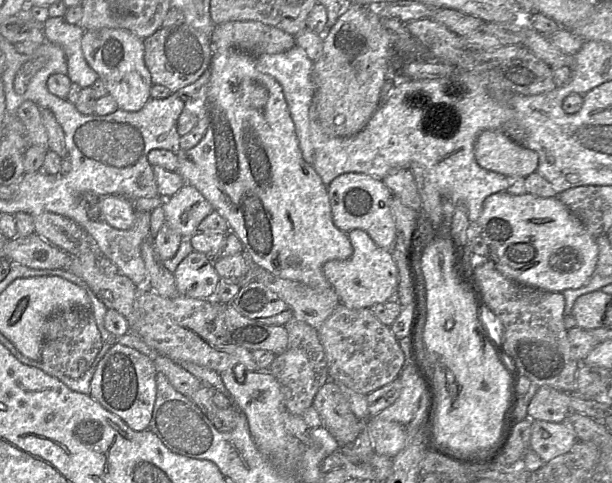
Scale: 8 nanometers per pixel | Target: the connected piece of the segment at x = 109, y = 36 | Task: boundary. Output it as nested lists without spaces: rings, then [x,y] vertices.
[[[103,28],[86,31],[81,46],[87,63],[104,83],[108,94],[115,99],[118,109],[137,112],[151,99],[153,83],[145,65],[142,39],[125,29]]]

